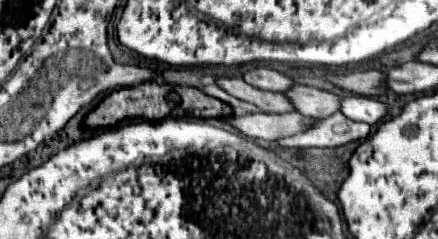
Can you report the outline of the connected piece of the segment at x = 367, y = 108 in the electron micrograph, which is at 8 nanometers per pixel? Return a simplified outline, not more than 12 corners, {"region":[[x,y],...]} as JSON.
{"region":[[352,95],[340,111],[352,121],[376,125],[388,107],[378,99]]}

